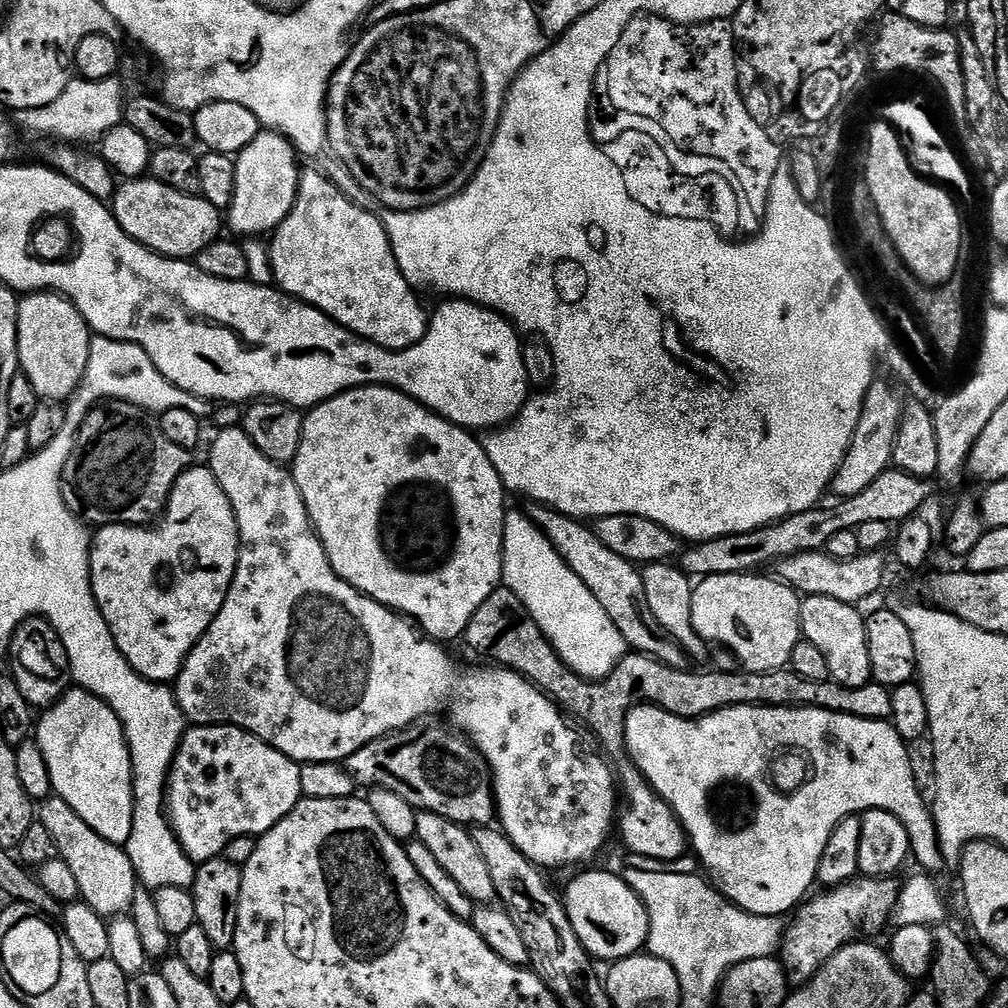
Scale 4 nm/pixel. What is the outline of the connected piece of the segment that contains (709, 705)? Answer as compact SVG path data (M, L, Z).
M503 586L496 587L490 598L478 606L474 618L470 618L467 640L478 655L488 659L485 661L525 676L545 696L552 697L565 713L589 724L587 727L595 743L601 744L599 747L612 765L618 792L623 800L618 808L618 836L620 832L620 840L629 848L632 856L647 860L683 860L690 845L688 835L672 813L672 807L657 796L628 755L628 748L624 744L624 719L635 704L653 704L655 708L687 720L708 716L723 708L736 708L739 704L766 708L825 708L867 720L888 720L892 714L891 691L875 682L869 682L861 688L847 688L828 680L810 682L791 670L692 672L671 668L652 656L633 651L621 658L616 669L605 680L585 680L564 663L524 603Z

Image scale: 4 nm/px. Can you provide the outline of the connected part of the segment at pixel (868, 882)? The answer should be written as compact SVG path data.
M857 878L821 891L821 896L805 899L785 927L784 943L778 953L780 963L791 973L791 983L796 986L807 984L837 950L853 943L859 932L880 932L888 920L890 924L901 890L896 882L892 878Z

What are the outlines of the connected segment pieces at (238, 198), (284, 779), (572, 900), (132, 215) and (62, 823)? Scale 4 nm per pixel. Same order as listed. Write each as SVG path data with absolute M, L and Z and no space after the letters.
M262 130L238 153L235 161L234 194L226 209L227 231L229 228L233 232L229 233L236 238L267 237L296 204L302 171L296 145L278 132Z
M201 724L185 731L184 737L172 760L172 769L168 771L166 789L166 811L172 822L182 850L192 863L199 866L208 860L223 857L224 852L239 836L259 838L302 799L301 765L262 742L244 728L235 728L232 724Z
M584 872L569 882L568 889L562 892L562 899L570 926L574 926L574 934L578 934L589 957L615 962L637 955L647 945L650 918L646 914L646 906L642 906L638 894L630 890L623 875Z
M151 178L125 179L117 187L110 207L126 235L134 238L143 248L160 256L171 256L174 260L195 258L222 232L221 209L214 207L203 195L182 194Z
M53 795L43 801L38 808L39 823L50 830L54 842L58 842L60 859L70 866L74 879L80 887L80 900L89 904L99 916L111 918L125 915L134 902L134 894L138 891L136 871L130 862L127 851L121 845L111 844L102 834L90 830L62 797Z

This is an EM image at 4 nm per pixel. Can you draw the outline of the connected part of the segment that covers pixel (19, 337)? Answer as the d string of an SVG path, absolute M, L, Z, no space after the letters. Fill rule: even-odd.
M34 292L19 301L16 341L20 347L19 371L30 378L37 396L48 402L67 402L80 388L88 369L93 333L67 296L59 292Z

